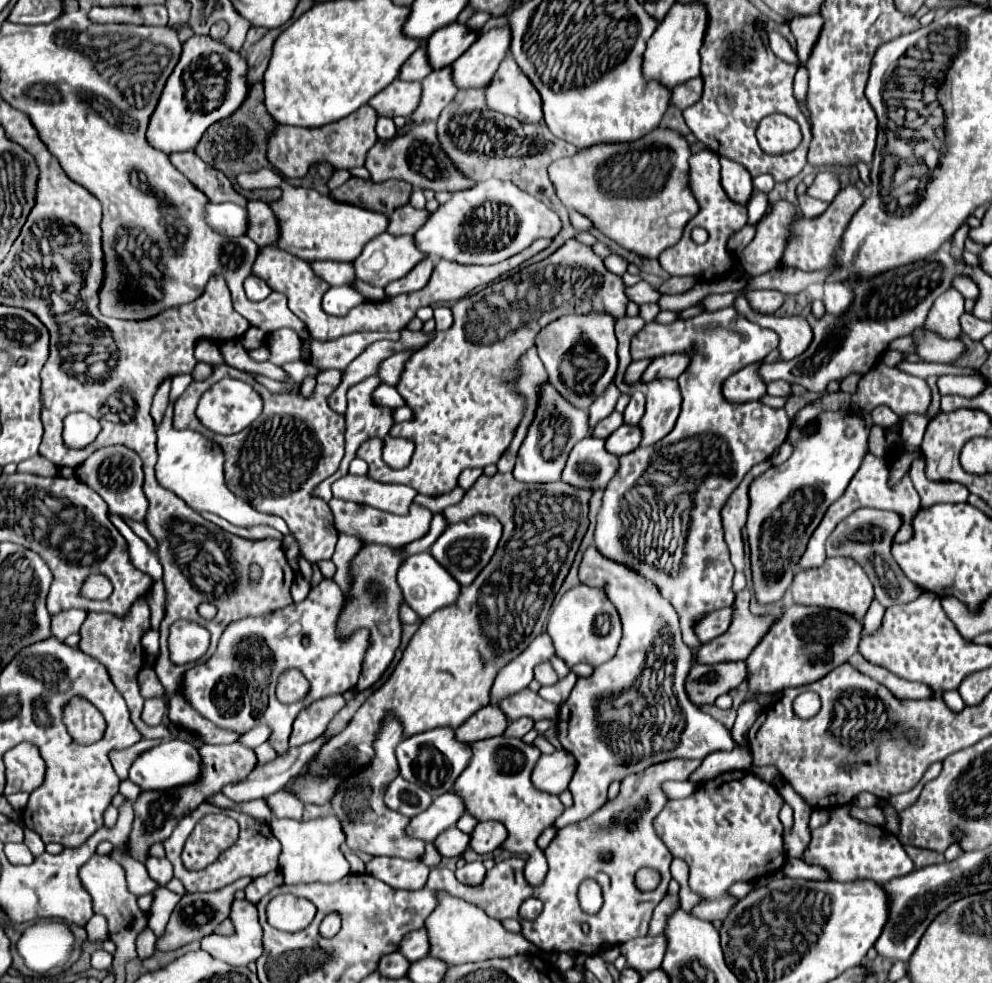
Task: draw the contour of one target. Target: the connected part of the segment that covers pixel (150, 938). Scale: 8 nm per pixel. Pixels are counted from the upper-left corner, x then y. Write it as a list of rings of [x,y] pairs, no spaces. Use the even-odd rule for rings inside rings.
[[[147,926],[139,936],[137,936],[137,956],[139,958],[147,958],[155,952],[155,934],[153,930]]]

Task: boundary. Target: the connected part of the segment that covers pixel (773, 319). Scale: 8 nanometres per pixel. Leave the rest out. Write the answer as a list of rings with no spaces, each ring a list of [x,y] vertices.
[[[745,296],[737,298],[737,302],[733,302],[733,308],[737,310],[737,314],[749,318],[749,322],[753,322],[761,328],[769,328],[779,334],[777,350],[781,354],[781,360],[797,358],[807,350],[813,339],[811,326],[803,316],[779,318],[773,314],[755,314],[749,308],[749,302],[745,300]]]

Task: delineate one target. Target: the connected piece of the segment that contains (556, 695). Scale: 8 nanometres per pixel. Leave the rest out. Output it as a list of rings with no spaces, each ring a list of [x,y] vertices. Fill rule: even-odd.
[[[570,671],[569,674],[560,679],[556,684],[551,686],[543,686],[538,694],[545,700],[560,705],[565,702],[577,681],[577,675]]]

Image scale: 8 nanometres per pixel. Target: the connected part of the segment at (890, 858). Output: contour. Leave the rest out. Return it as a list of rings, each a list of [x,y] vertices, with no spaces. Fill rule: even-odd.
[[[837,806],[831,810],[827,824],[811,830],[811,844],[803,854],[803,860],[809,864],[819,864],[833,874],[837,882],[851,882],[869,878],[877,884],[883,884],[891,878],[905,876],[913,870],[911,858],[905,854],[899,838],[887,832],[881,826],[869,826],[865,822],[855,822],[849,814],[851,806]]]

